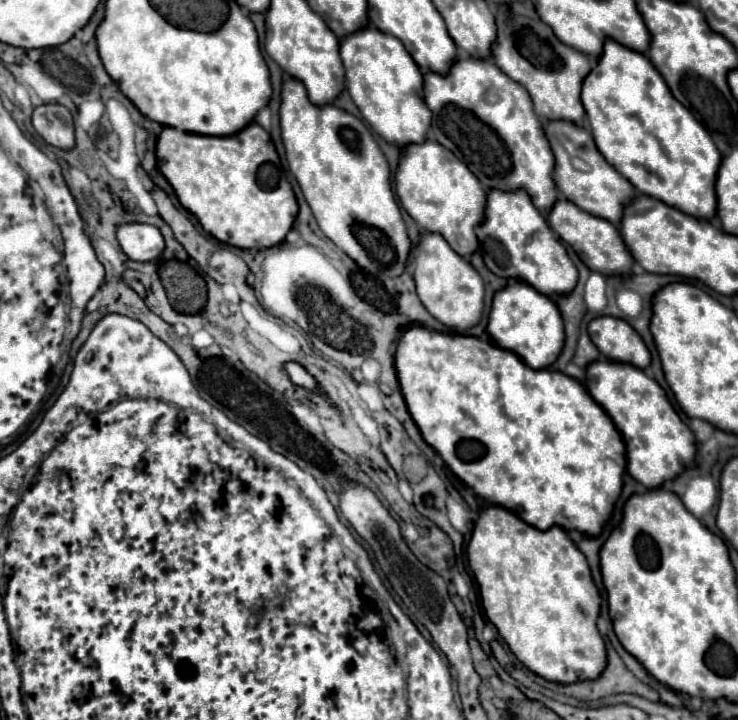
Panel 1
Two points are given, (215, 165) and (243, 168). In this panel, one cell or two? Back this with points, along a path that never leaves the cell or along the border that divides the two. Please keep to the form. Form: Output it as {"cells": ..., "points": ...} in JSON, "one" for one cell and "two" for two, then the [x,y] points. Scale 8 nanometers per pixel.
{"cells":"one","points":[[213,151]]}

